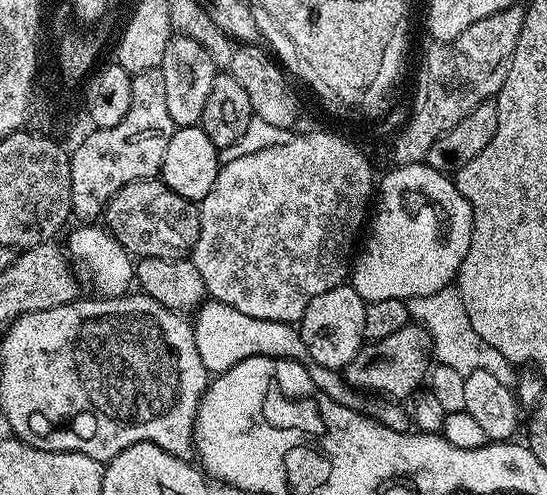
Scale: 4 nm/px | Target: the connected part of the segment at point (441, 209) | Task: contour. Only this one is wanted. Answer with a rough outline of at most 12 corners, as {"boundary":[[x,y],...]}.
{"boundary":[[396,165],[350,265],[365,303],[455,282],[472,208],[449,174]]}

